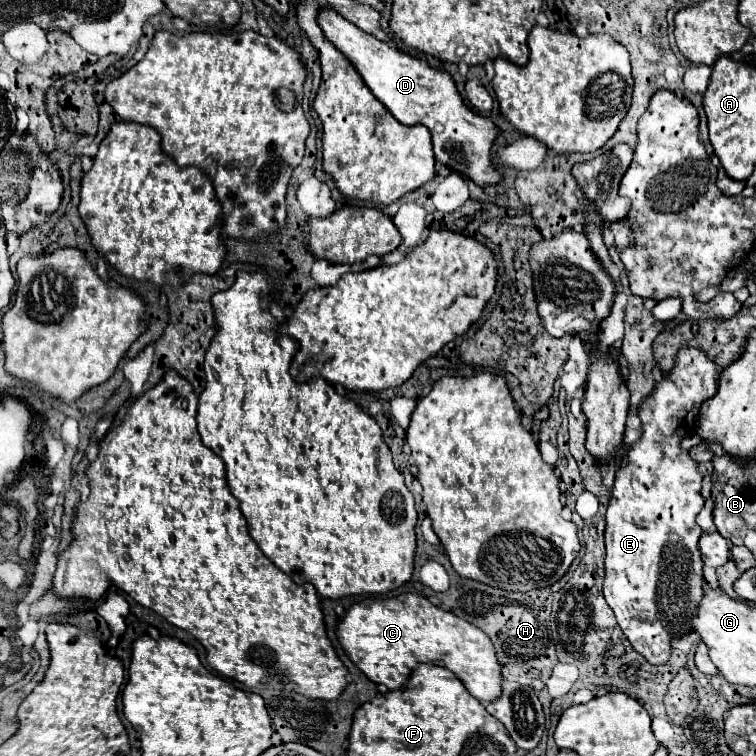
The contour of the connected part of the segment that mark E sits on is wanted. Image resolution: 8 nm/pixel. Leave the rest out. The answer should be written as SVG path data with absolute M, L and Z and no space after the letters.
M683 348L677 356L675 368L667 376L663 376L663 382L651 392L651 396L641 404L637 412L643 420L643 436L633 446L629 446L629 452L625 454L623 464L617 470L615 486L607 508L607 558L603 594L607 604L615 612L617 624L621 626L635 652L639 652L647 662L655 666L667 664L667 660L671 658L673 638L693 632L693 612L697 612L697 604L701 602L705 588L703 562L697 544L703 530L695 522L695 516L705 504L703 496L699 494L703 476L697 472L697 462L689 458L689 452L683 452L679 448L679 442L687 434L687 428L695 424L701 404L717 392L717 386L719 384L715 364L701 350Z

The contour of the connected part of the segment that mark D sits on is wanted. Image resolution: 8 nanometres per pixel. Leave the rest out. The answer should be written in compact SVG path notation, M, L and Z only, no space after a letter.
M323 8L317 16L325 38L355 66L369 90L383 102L383 106L405 126L423 124L433 136L433 152L437 162L447 164L451 170L467 174L479 186L501 182L501 174L491 164L491 144L499 134L497 126L467 108L457 92L453 78L447 72L427 66L425 60L409 56L387 42L377 40L373 34L363 32L331 8Z

